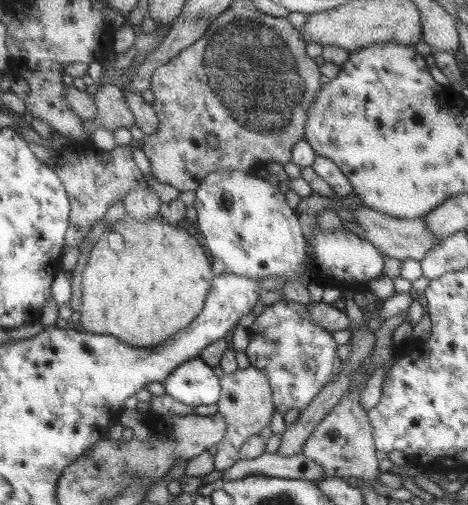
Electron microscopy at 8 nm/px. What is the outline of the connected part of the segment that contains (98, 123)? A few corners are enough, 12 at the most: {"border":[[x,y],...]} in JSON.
{"border":[[103,85],[93,95],[96,113],[83,123],[86,142],[95,129],[135,125],[122,88]]}

